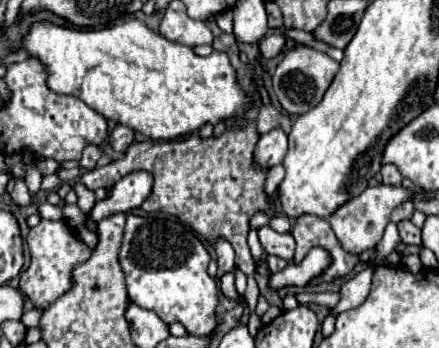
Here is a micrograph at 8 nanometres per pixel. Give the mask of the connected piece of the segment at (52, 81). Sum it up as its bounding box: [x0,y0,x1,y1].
[21,18,253,140]

